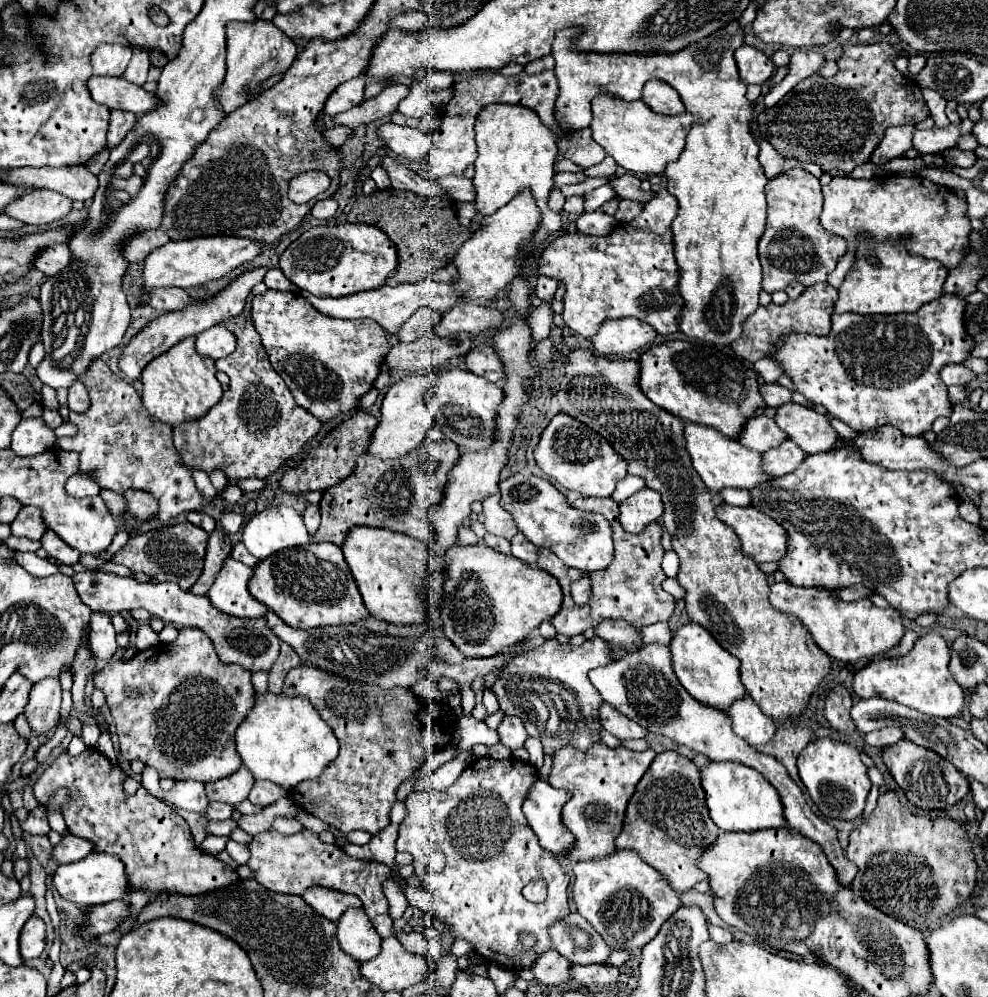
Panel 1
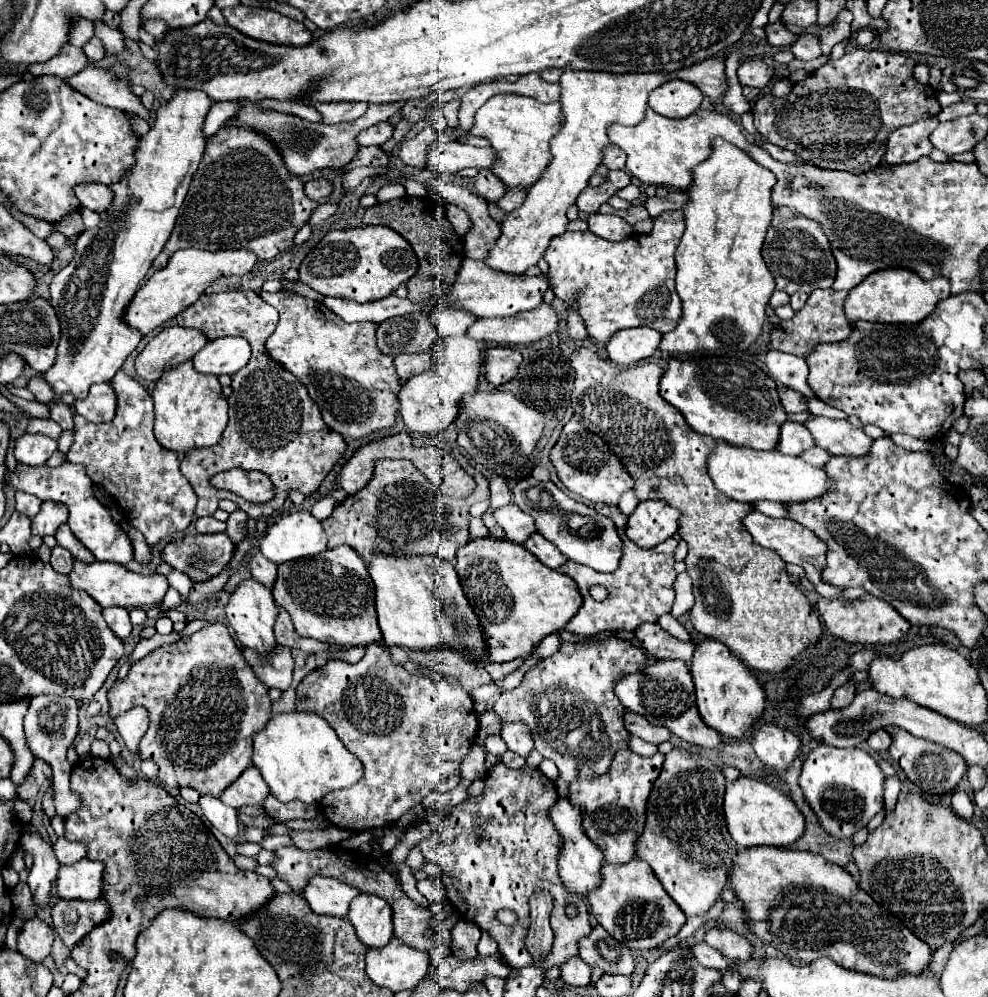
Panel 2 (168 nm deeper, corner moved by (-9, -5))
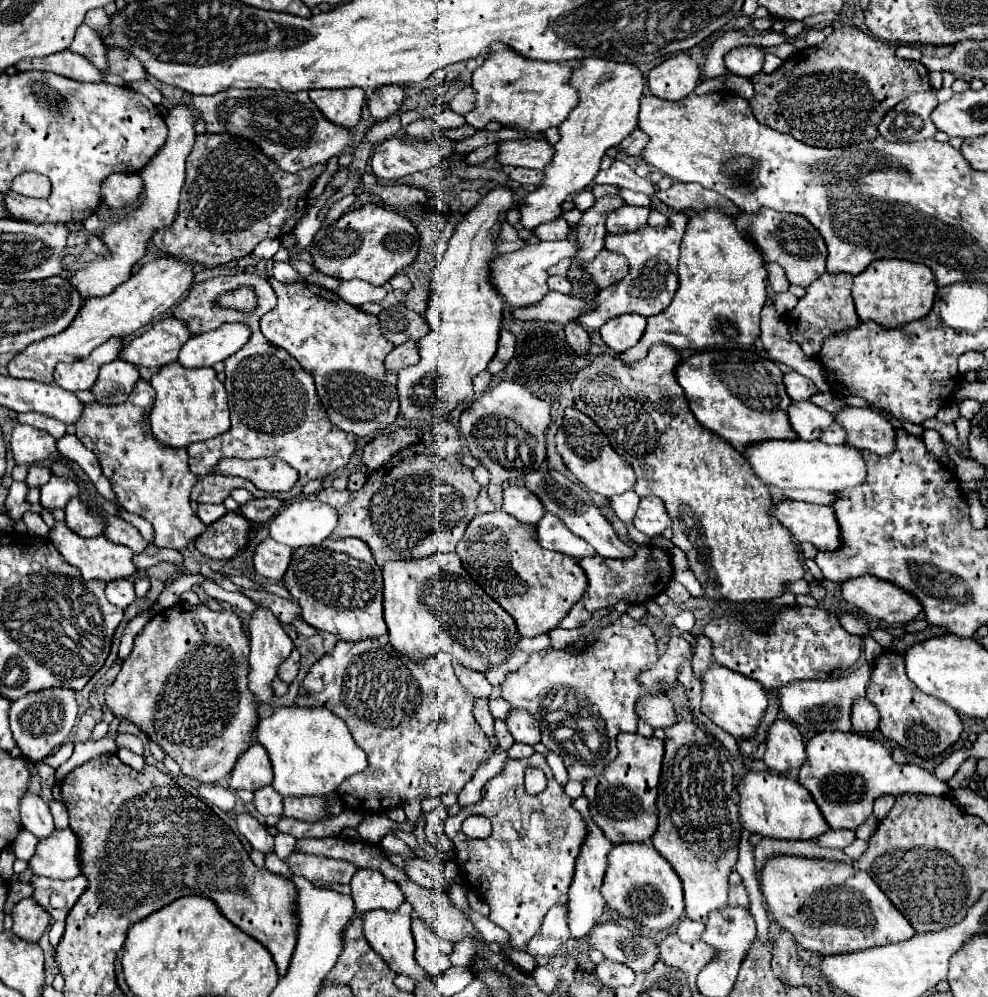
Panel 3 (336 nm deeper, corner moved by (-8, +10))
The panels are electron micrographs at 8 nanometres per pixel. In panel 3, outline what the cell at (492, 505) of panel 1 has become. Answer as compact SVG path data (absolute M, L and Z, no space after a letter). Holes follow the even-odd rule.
M511 485L503 491L503 511L519 519L521 523L531 523L531 525L537 523L545 513L541 501L531 491L517 485Z

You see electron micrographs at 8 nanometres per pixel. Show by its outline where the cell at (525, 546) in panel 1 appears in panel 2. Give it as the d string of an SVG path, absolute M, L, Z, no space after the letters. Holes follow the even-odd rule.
M534 532L526 542L524 542L526 550L530 550L542 564L546 564L548 568L558 570L562 564L568 562L568 558L564 554L558 552L558 548L554 544L550 544L540 532Z

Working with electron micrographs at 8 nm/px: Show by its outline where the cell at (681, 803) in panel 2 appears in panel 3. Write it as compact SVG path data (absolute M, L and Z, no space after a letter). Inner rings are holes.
M679 721L665 729L665 757L659 781L659 827L651 837L653 847L669 861L683 883L685 891L685 913L693 921L707 921L709 911L719 909L727 903L727 879L731 867L737 861L737 849L741 839L741 825L737 815L737 803L733 799L733 767L723 753L721 743L705 729L691 721Z

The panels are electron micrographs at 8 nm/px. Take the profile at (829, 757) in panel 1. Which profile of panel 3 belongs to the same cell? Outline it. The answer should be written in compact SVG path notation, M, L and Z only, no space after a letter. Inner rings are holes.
M823 731L813 735L807 745L807 759L799 771L799 783L813 795L831 829L855 829L873 813L873 801L879 795L901 793L931 793L949 795L951 789L945 781L919 765L897 765L883 743L873 741L853 731Z

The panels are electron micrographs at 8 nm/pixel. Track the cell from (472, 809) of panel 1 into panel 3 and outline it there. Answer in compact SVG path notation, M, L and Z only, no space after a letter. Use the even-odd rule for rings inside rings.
M533 753L529 759L507 759L503 771L487 781L479 803L445 819L445 833L455 845L455 863L461 877L465 879L467 873L469 887L489 903L491 921L509 933L513 949L523 951L541 927L545 913L553 905L567 905L565 893L573 879L575 857L587 835L587 825L555 781L545 755ZM527 767L537 767L547 775L547 789L543 793L525 793L523 777ZM475 813L489 817L493 823L487 839L469 839L461 831L463 819Z

